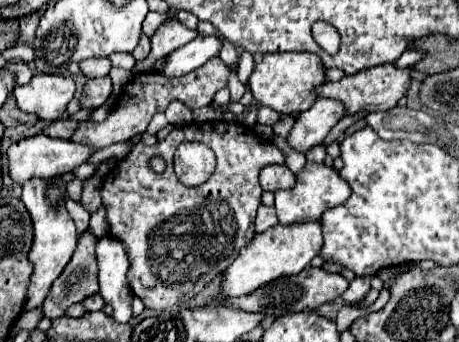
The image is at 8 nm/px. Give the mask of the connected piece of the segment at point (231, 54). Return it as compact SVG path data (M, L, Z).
M224 41L224 47L222 47L222 51L220 51L220 59L222 59L228 67L232 67L234 63L238 63L238 51L234 49L232 43Z

